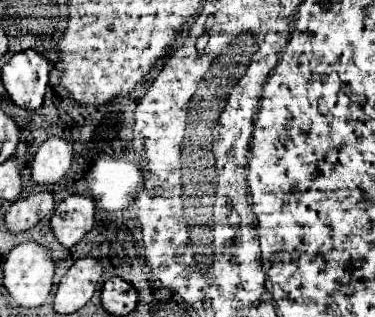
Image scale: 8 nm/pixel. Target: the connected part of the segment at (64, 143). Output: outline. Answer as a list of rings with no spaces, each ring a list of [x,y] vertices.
[[[51,137],[39,147],[31,165],[31,177],[37,185],[57,183],[71,169],[71,161],[73,143],[63,137]]]

